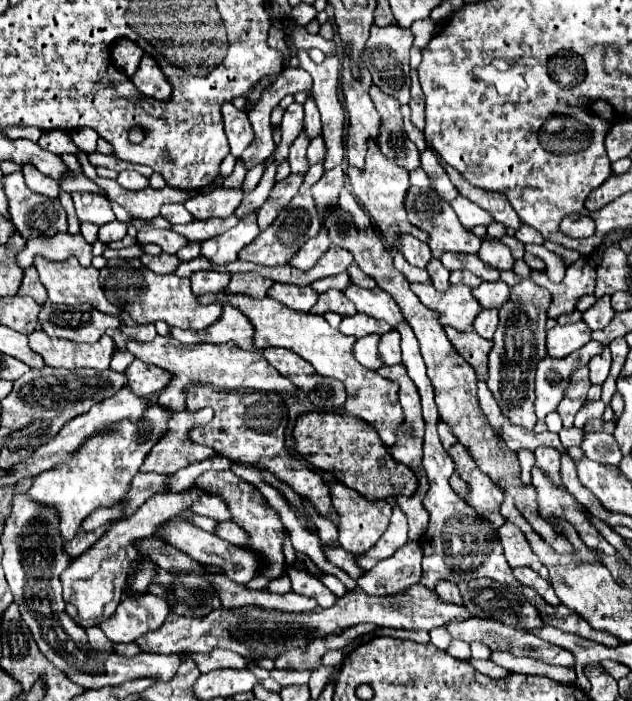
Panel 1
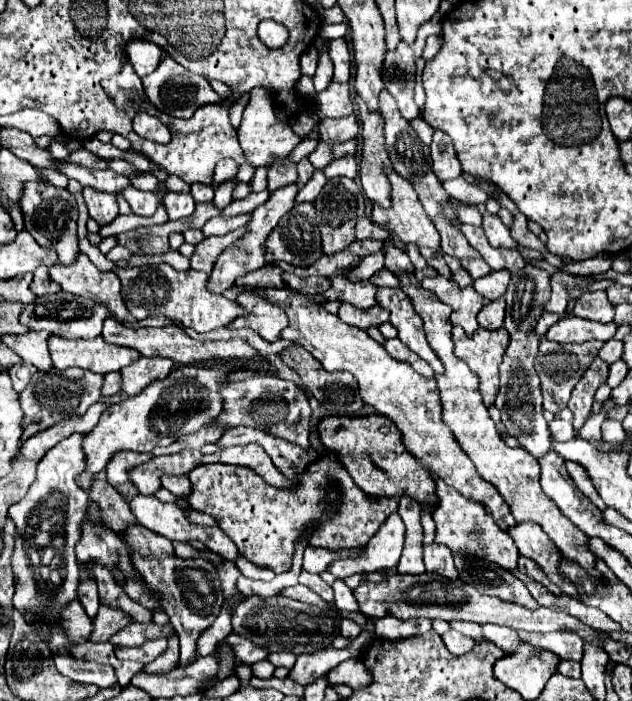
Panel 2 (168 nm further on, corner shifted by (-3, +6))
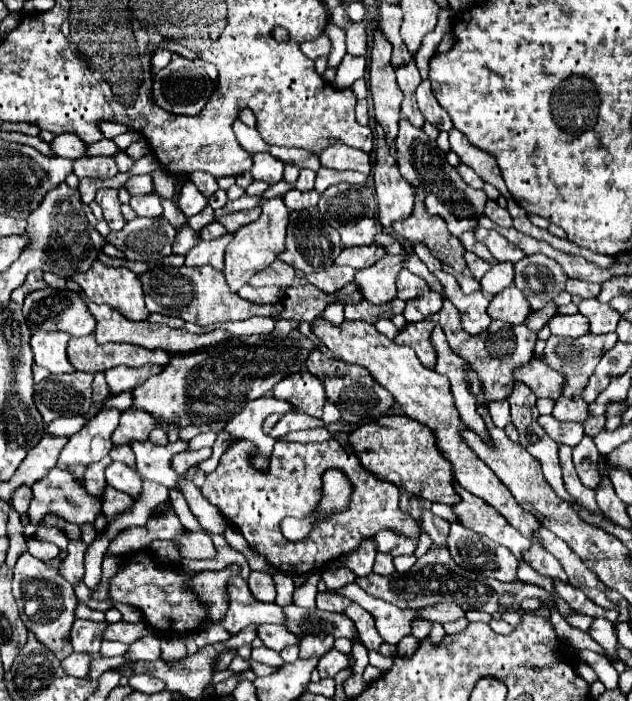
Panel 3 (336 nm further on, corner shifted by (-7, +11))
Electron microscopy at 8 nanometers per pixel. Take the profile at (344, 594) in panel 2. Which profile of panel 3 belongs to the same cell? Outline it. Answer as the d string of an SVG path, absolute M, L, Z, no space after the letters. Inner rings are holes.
M305 636L299 644L299 658L307 660L307 658L321 658L323 654L327 654L333 648L333 636Z

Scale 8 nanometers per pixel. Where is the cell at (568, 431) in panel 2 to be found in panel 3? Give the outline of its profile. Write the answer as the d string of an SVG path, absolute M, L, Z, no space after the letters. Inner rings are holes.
M541 416L539 424L557 444L577 446L583 438L583 424L579 422L561 422L561 420L555 420L553 416Z

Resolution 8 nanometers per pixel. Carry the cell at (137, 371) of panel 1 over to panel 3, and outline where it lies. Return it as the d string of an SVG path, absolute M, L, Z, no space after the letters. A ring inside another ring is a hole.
M145 364L141 368L129 368L129 366L119 366L119 368L111 368L105 372L107 384L111 388L111 396L113 394L121 394L127 392L131 388L135 388L135 384L143 384L143 380L147 380L149 376L159 374L163 368L155 366L155 364Z

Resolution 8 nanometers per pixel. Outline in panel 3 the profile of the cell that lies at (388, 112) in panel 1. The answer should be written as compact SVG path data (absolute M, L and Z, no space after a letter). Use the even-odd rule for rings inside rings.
M407 118L399 120L399 134L395 138L395 150L397 150L397 164L401 170L401 176L411 186L419 186L425 192L425 206L429 212L439 214L453 236L461 236L463 232L477 226L477 218L485 208L487 194L483 190L475 190L467 186L457 170L447 164L445 152L439 150L439 146L421 130L415 128Z

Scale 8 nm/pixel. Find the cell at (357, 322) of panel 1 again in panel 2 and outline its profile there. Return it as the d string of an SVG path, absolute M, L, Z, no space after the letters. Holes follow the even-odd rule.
M341 303L339 319L349 323L349 325L355 325L355 327L369 329L369 327L381 325L383 321L389 321L389 313L387 313L387 309L383 309L379 305L375 305L371 309L355 309L353 305Z

